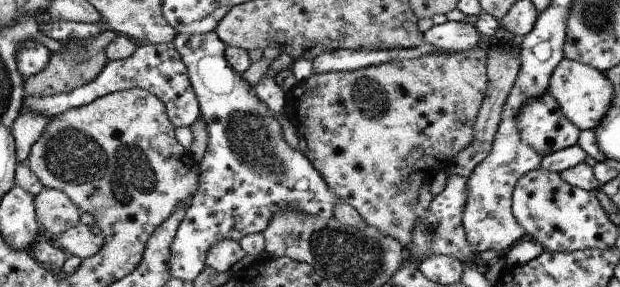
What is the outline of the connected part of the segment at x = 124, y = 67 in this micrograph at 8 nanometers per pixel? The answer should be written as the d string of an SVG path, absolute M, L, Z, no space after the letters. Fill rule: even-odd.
M173 42L164 44L139 43L136 51L126 59L108 61L105 69L93 82L79 87L70 93L51 95L50 97L28 97L22 109L30 111L34 115L44 115L52 118L55 115L64 114L65 111L92 103L95 99L104 97L110 93L129 90L134 87L153 92L162 100L169 113L169 119L176 127L189 127L201 115L200 104L194 91L192 81L189 79L188 68L182 60L181 53L174 47Z

